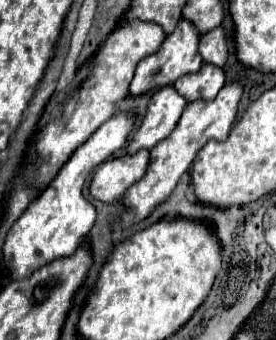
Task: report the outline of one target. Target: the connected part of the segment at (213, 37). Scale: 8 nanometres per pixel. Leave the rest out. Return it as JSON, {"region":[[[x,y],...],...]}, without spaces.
{"region":[[[218,27],[206,35],[200,35],[198,53],[200,53],[204,63],[212,63],[216,67],[222,67],[226,63],[226,57],[228,57],[228,45],[226,45],[224,29]]]}

